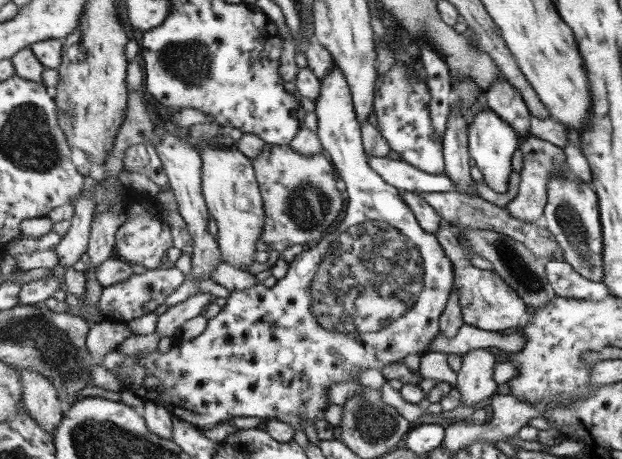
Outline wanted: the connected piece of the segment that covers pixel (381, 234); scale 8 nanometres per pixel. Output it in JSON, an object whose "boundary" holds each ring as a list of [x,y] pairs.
{"boundary":[[[336,62],[334,63],[335,68],[321,80],[321,94],[319,99],[316,99],[315,112],[318,114],[318,135],[324,152],[335,164],[339,177],[347,187],[348,199],[346,201],[349,204],[348,209],[345,211],[344,219],[341,220],[340,227],[337,227],[336,231],[333,231],[327,238],[321,239],[316,247],[304,249],[300,255],[291,261],[287,274],[277,280],[272,287],[255,284],[242,291],[234,290],[230,297],[227,297],[227,302],[218,315],[209,320],[206,331],[200,337],[188,341],[176,339],[175,344],[166,354],[157,351],[145,356],[130,357],[120,354],[116,349],[112,353],[108,352],[108,355],[103,358],[102,365],[113,371],[121,379],[123,385],[117,393],[122,395],[124,391],[132,391],[142,400],[160,401],[160,404],[163,404],[164,408],[167,408],[173,417],[178,417],[178,419],[190,423],[200,433],[210,431],[212,427],[229,423],[235,417],[246,416],[274,418],[290,424],[294,430],[298,431],[304,429],[302,421],[310,420],[313,425],[324,420],[324,412],[332,404],[330,389],[336,383],[352,382],[353,377],[356,377],[358,373],[365,369],[376,369],[381,372],[389,363],[396,363],[404,359],[404,357],[408,357],[408,355],[419,355],[421,357],[429,351],[429,347],[434,343],[437,335],[440,334],[440,317],[442,317],[442,313],[446,309],[446,303],[448,303],[448,299],[452,295],[452,288],[455,287],[455,264],[445,254],[445,249],[439,242],[439,236],[434,233],[428,233],[419,224],[414,210],[406,203],[400,190],[388,183],[371,166],[369,155],[364,147],[363,128],[357,115],[350,84],[344,77],[341,67]]]}

